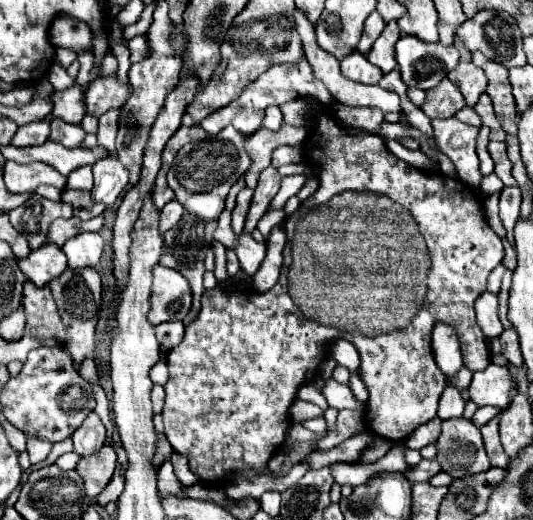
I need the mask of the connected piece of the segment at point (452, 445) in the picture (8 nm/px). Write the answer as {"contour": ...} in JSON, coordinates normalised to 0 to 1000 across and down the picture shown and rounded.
{"contour":[[[871,802],[829,813],[829,833],[818,848],[818,860],[818,887],[829,894],[829,906],[844,910],[852,921],[919,902],[901,825]]]}

